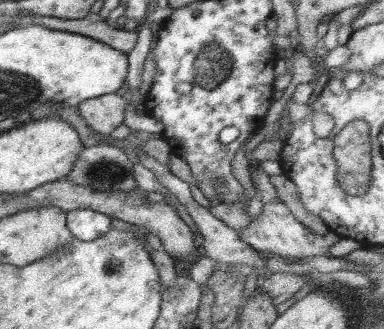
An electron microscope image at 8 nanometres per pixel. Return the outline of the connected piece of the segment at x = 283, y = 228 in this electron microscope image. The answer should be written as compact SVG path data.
M258 162L254 163L251 170L250 177L252 177L252 181L257 183L256 191L260 194L263 207L261 214L257 218L251 219L248 226L237 232L238 238L251 245L252 249L256 249L256 251L286 257L286 259L298 259L300 261L300 259L314 257L314 255L333 257L330 254L330 247L336 245L342 237L330 230L324 235L312 232L310 228L296 220L292 212L286 207L286 204L280 200L276 188L271 184L269 175L258 166Z

